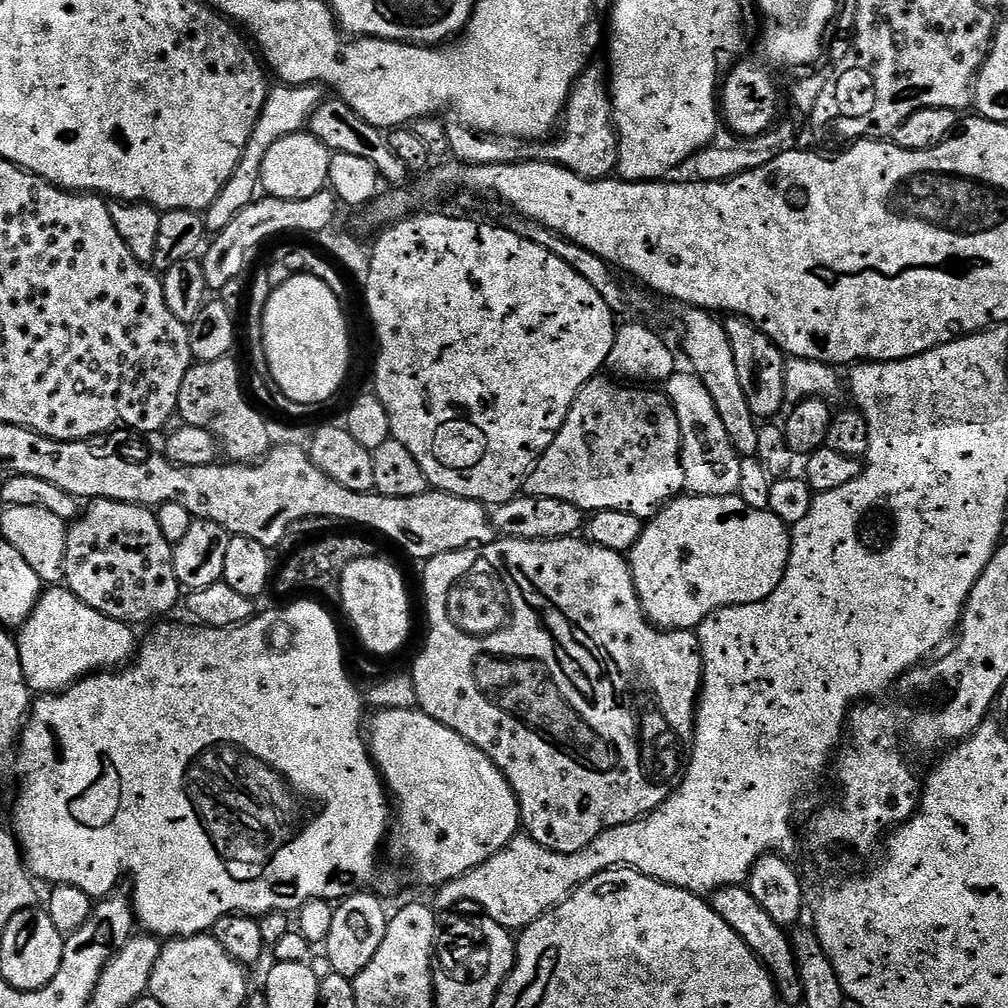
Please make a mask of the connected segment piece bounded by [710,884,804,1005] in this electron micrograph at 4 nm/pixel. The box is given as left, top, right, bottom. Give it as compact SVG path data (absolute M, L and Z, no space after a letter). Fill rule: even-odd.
M731 884L729 888L719 888L717 892L711 893L710 903L712 909L734 929L741 938L750 946L750 950L755 952L758 959L767 968L776 984L776 990L781 1001L788 1004L799 1005L803 1001L802 982L799 980L799 970L795 960L795 950L793 941L789 933L758 906L754 894L750 894L747 887Z

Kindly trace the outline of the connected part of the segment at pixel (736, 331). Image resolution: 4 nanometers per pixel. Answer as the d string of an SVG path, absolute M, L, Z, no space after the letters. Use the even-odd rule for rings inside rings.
M729 315L724 320L724 329L730 338L730 350L734 350L734 366L738 366L738 382L742 382L747 405L757 421L768 422L780 411L785 411L788 400L786 394L786 370L788 360L784 352L772 339L750 320L743 316Z

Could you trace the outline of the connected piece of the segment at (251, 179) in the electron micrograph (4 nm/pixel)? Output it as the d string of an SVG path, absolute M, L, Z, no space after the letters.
M280 82L269 91L262 114L254 126L250 142L230 182L226 184L222 194L208 208L208 211L203 213L204 226L209 233L215 234L226 230L226 226L230 226L230 222L234 222L234 218L238 218L238 214L242 210L246 210L246 206L250 206L253 200L257 199L258 193L261 191L262 162L265 160L266 154L269 153L270 146L274 146L274 142L278 142L290 134L305 131L310 118L319 110L325 99L325 89L315 84L285 84Z

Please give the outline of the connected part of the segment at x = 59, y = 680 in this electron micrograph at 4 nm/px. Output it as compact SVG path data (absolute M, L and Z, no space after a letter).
M52 586L42 595L35 610L26 623L18 629L16 645L18 658L22 658L22 674L28 683L28 690L33 694L55 694L64 692L73 684L101 670L116 670L127 665L133 659L138 648L138 636L131 627L114 618L106 618L106 614L98 614L86 602L69 592L67 587Z

